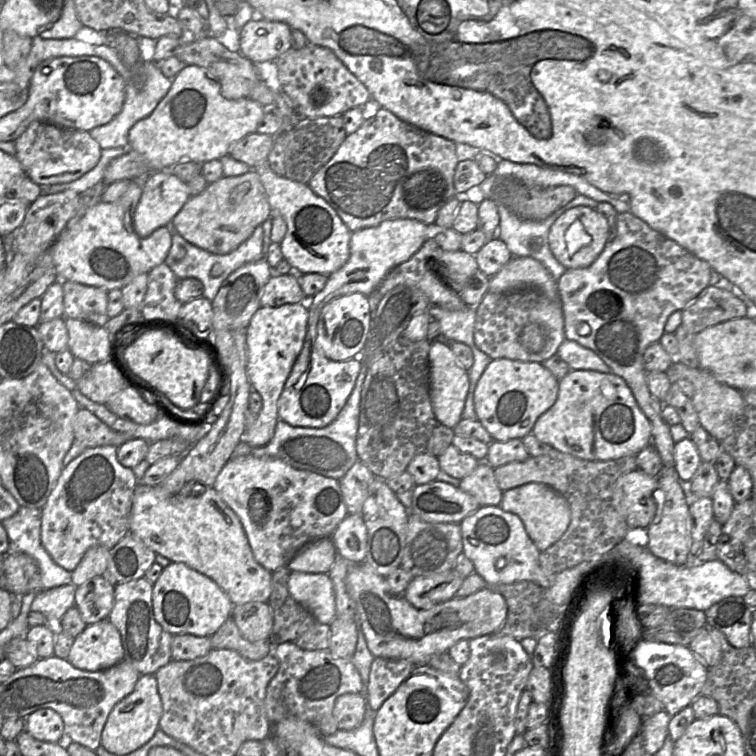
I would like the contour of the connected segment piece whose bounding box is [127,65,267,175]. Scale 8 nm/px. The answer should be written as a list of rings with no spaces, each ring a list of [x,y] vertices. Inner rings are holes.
[[[185,65],[172,79],[171,88],[155,110],[129,130],[127,148],[144,156],[148,175],[182,160],[203,164],[228,155],[237,141],[256,131],[266,111],[250,98],[225,98],[219,83],[203,68]]]

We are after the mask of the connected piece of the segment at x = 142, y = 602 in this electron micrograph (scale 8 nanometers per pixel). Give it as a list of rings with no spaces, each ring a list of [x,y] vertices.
[[[145,577],[124,583],[114,588],[114,605],[108,616],[110,622],[121,635],[124,660],[130,663],[141,675],[155,674],[171,660],[171,642],[173,635],[162,628],[155,620],[152,605],[151,584]]]

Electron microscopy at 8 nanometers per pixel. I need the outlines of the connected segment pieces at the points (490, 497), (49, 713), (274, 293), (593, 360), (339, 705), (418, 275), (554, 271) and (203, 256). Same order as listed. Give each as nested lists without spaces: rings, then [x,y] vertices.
[[[480,461],[471,474],[460,480],[459,488],[474,496],[481,506],[500,506],[503,491],[497,484],[494,469]]]
[[[41,708],[25,718],[25,730],[35,739],[49,743],[64,739],[64,722],[59,713],[51,708]]]
[[[292,269],[288,274],[271,276],[266,283],[260,304],[262,307],[279,307],[285,304],[301,303],[306,306],[309,298],[303,293],[298,279],[297,270]]]
[[[565,339],[560,344],[557,354],[571,370],[595,370],[601,373],[611,373],[611,369],[594,351],[575,341]]]
[[[346,693],[334,704],[333,716],[338,729],[350,731],[358,728],[365,717],[366,699],[361,693]]]
[[[433,238],[425,240],[421,248],[407,261],[393,268],[377,288],[377,302],[398,285],[415,286],[428,298],[430,306],[457,311],[467,305],[434,274],[429,267],[433,251],[439,246]]]
[[[578,194],[573,200],[568,202],[556,210],[553,214],[544,220],[524,220],[510,212],[501,202],[495,202],[499,211],[500,223],[498,225],[497,234],[495,237],[500,238],[508,247],[513,256],[531,257],[541,262],[555,280],[558,280],[567,270],[553,255],[549,248],[548,234],[555,220],[566,210],[576,206],[588,206],[595,209],[598,202],[590,197]]]
[[[259,225],[255,228],[251,236],[232,252],[228,254],[214,254],[193,245],[184,239],[178,232],[173,230],[172,244],[164,262],[178,279],[188,277],[198,279],[203,285],[202,296],[212,301],[223,282],[232,272],[247,263],[256,262],[263,258],[263,232],[262,225]]]

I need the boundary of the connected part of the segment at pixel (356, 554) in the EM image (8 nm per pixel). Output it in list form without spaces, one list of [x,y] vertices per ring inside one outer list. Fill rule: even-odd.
[[[348,514],[331,536],[338,554],[350,564],[365,561],[367,554],[367,528],[361,515]]]

